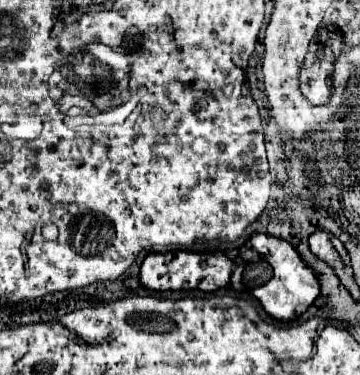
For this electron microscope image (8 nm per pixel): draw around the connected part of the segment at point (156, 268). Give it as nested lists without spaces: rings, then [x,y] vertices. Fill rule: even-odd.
[[[253,234],[245,246],[241,246],[235,252],[225,252],[219,256],[205,256],[199,252],[165,252],[165,254],[149,254],[143,264],[141,264],[141,284],[149,290],[157,290],[157,292],[165,292],[165,290],[195,290],[201,288],[203,292],[215,292],[215,290],[247,290],[251,292],[261,306],[265,308],[267,314],[271,314],[277,320],[295,320],[297,316],[301,316],[311,304],[313,300],[319,296],[321,286],[319,286],[319,278],[315,274],[315,270],[311,270],[299,256],[299,252],[283,238],[275,238],[269,234]]]

